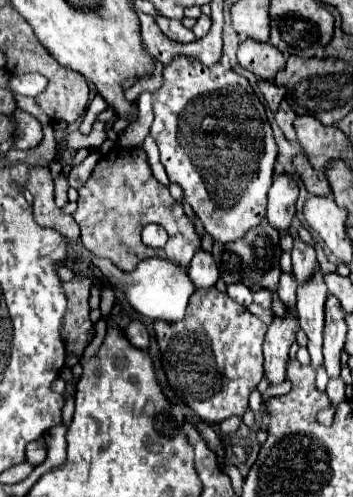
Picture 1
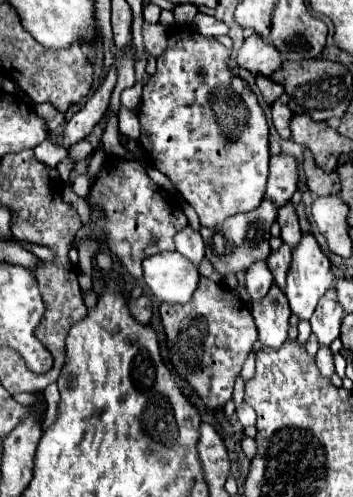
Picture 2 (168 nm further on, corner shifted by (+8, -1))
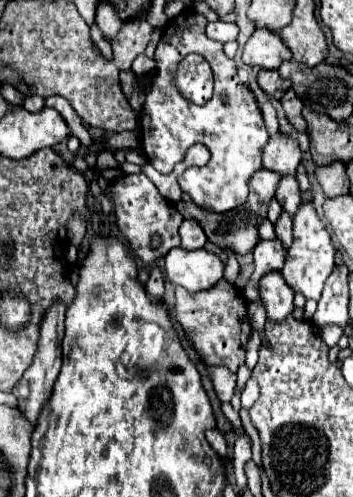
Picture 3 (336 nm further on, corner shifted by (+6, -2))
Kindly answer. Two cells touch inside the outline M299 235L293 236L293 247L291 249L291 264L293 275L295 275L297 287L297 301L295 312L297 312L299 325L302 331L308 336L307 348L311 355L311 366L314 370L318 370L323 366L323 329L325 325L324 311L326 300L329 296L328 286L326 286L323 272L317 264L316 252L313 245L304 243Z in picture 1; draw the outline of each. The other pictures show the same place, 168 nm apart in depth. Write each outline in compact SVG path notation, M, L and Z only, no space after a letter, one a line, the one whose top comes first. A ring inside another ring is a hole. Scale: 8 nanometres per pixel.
M293 236L291 264L297 283L303 284L315 273L317 258L314 246L304 243L298 236Z
M316 264L312 277L309 277L305 283L298 284L294 310L297 312L300 328L308 336L307 348L314 370L323 366L324 303L329 296L328 286L322 273L320 266Z

